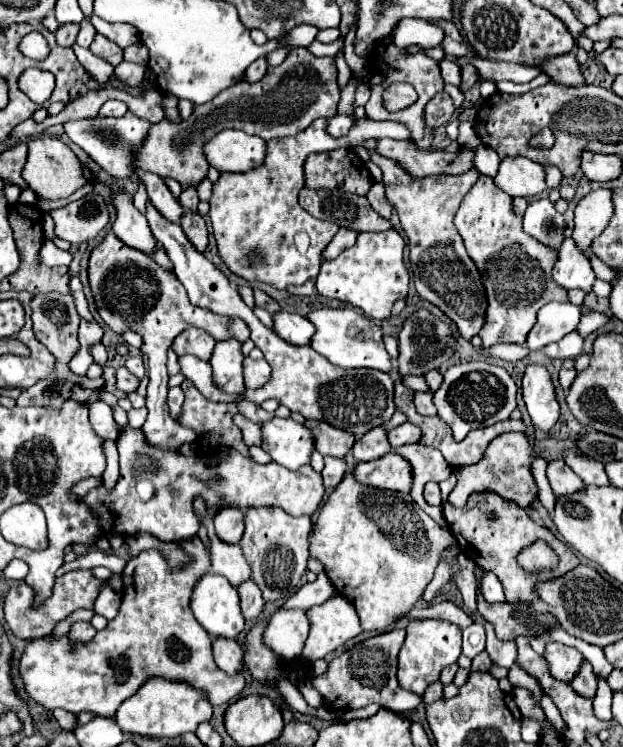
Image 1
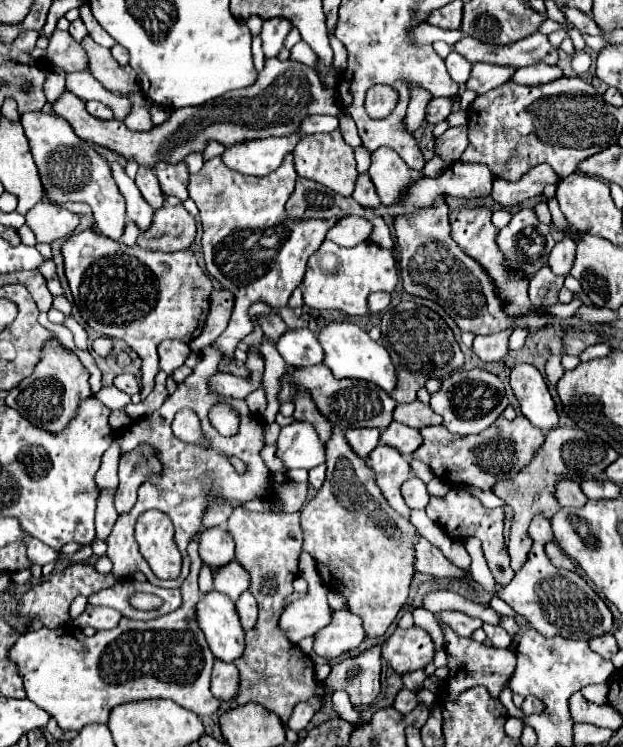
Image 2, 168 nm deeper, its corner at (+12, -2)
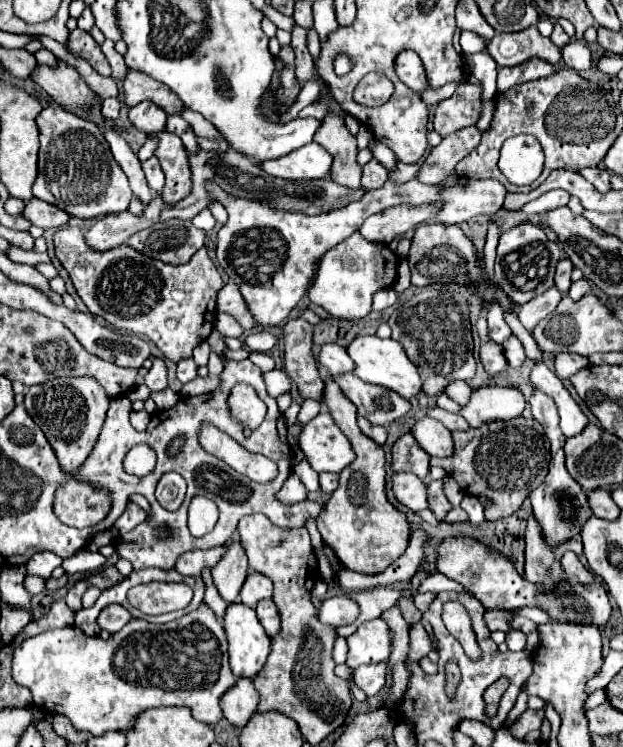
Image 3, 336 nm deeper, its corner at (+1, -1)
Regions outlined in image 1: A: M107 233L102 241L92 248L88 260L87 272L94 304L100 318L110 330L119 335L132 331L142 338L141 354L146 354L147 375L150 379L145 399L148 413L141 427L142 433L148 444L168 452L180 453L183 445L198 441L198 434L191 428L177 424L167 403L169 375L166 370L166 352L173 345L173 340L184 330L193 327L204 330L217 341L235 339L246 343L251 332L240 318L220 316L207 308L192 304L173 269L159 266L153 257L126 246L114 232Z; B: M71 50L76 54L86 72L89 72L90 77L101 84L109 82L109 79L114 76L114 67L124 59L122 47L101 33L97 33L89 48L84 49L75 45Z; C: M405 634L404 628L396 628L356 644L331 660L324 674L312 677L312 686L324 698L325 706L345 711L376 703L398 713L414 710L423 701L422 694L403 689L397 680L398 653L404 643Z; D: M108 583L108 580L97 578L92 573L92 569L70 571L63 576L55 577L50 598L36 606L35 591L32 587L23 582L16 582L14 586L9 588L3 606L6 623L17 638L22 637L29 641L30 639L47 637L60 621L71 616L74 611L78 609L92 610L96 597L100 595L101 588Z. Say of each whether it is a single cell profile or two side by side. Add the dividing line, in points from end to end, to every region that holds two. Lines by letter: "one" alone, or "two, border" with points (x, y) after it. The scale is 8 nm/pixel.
A: one
B: two, border (88, 48), (101, 57), (113, 67)
C: one
D: one

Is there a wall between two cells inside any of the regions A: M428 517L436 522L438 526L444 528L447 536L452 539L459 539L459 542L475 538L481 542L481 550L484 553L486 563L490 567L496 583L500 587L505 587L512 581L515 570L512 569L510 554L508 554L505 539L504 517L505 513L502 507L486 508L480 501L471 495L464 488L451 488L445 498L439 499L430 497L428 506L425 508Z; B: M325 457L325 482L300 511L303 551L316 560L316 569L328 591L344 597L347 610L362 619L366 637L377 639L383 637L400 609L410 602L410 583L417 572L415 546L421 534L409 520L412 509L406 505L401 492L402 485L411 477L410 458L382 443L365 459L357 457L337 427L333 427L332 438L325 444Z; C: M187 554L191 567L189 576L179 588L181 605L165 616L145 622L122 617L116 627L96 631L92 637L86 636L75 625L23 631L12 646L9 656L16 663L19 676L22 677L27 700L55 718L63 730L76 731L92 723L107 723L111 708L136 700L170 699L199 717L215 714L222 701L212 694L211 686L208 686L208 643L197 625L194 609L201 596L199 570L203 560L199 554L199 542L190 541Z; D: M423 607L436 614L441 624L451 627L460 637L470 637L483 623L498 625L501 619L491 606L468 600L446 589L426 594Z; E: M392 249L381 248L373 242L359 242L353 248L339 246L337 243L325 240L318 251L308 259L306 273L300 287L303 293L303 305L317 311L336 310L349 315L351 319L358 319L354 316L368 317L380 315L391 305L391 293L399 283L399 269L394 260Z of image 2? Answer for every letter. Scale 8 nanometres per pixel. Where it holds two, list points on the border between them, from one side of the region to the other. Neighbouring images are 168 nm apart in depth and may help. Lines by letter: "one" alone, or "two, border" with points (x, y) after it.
A: one
B: two, border (365, 459), (367, 468), (372, 474), (373, 482), (385, 497), (387, 503), (408, 518)
C: one
D: two, border (438, 615), (443, 609), (458, 609), (476, 618), (478, 617), (483, 622)
E: two, border (390, 293), (387, 291), (375, 291), (367, 299), (370, 314)

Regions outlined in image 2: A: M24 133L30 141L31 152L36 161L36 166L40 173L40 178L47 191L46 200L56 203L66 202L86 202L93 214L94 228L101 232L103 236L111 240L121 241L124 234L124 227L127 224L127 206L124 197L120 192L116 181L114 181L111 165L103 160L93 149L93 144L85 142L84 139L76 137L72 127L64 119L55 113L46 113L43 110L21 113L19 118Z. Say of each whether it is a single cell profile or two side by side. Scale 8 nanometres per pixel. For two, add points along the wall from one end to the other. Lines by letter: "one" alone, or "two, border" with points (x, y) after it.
A: one

